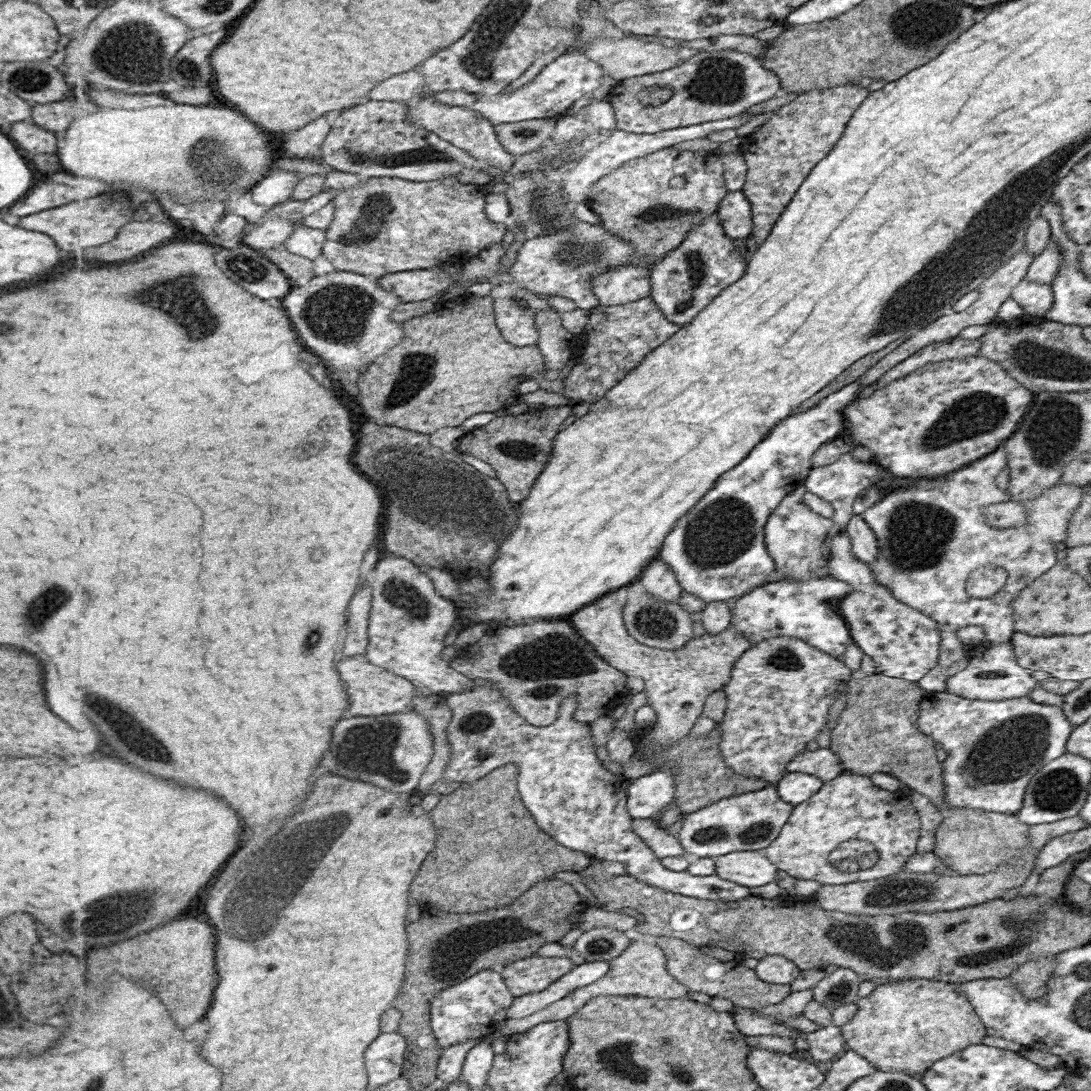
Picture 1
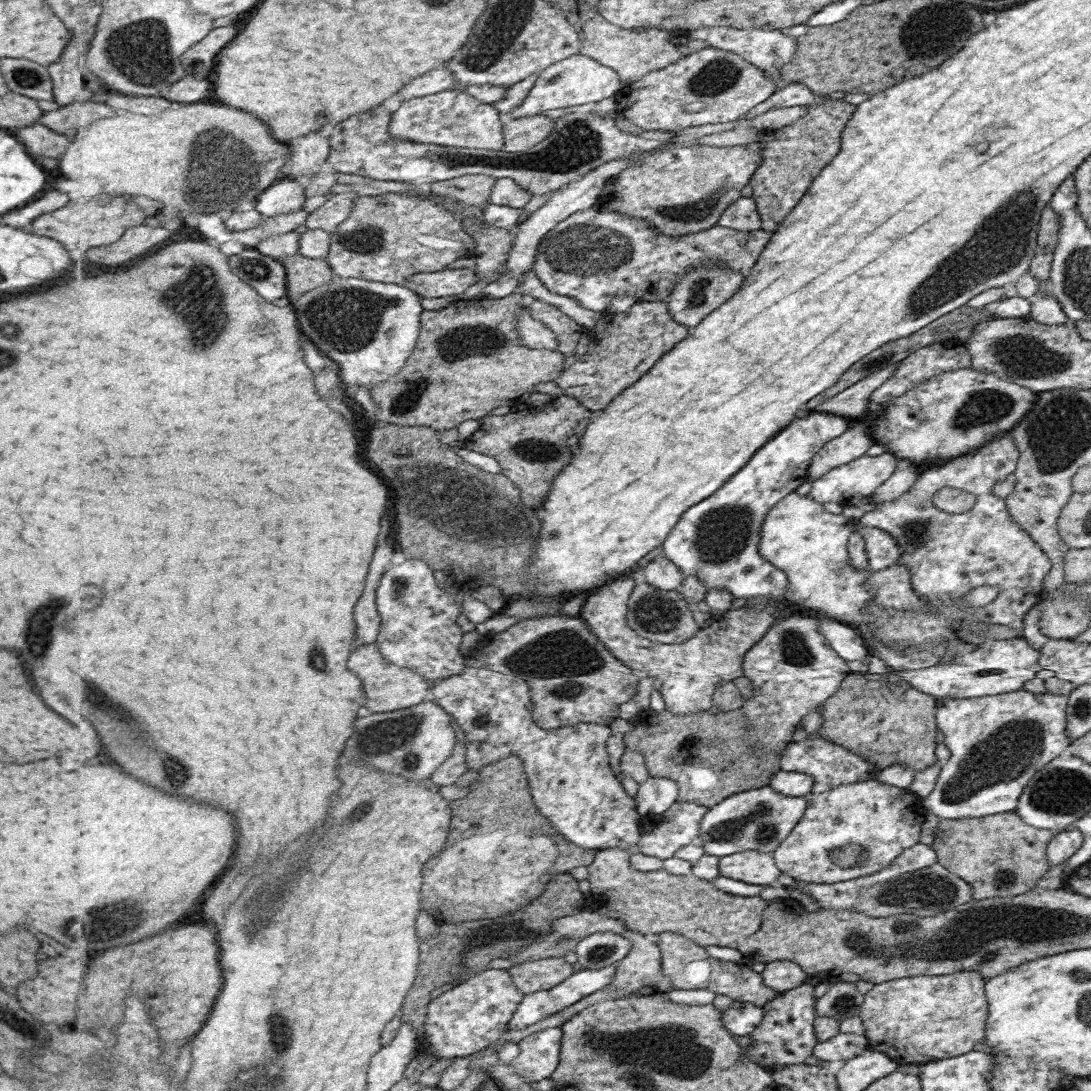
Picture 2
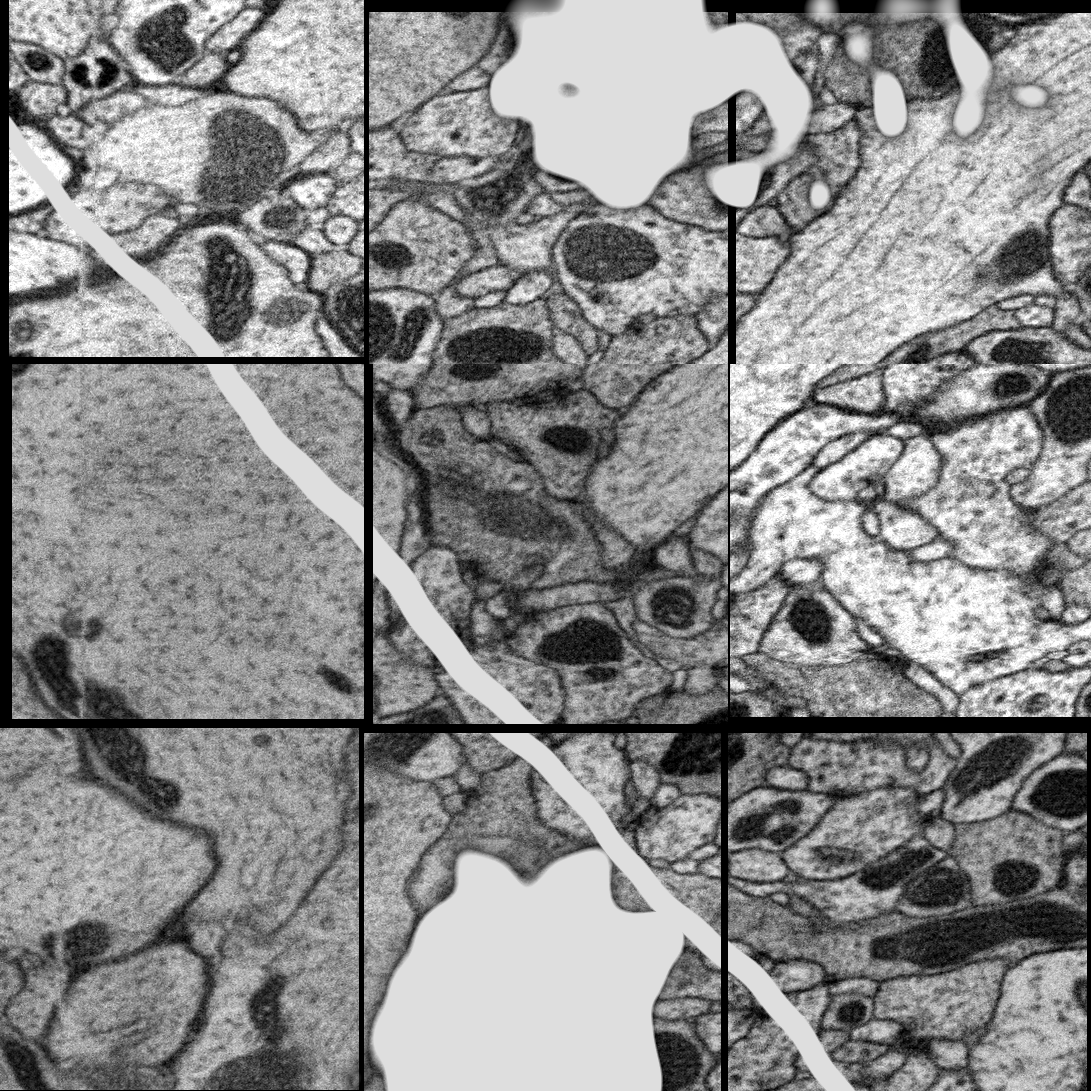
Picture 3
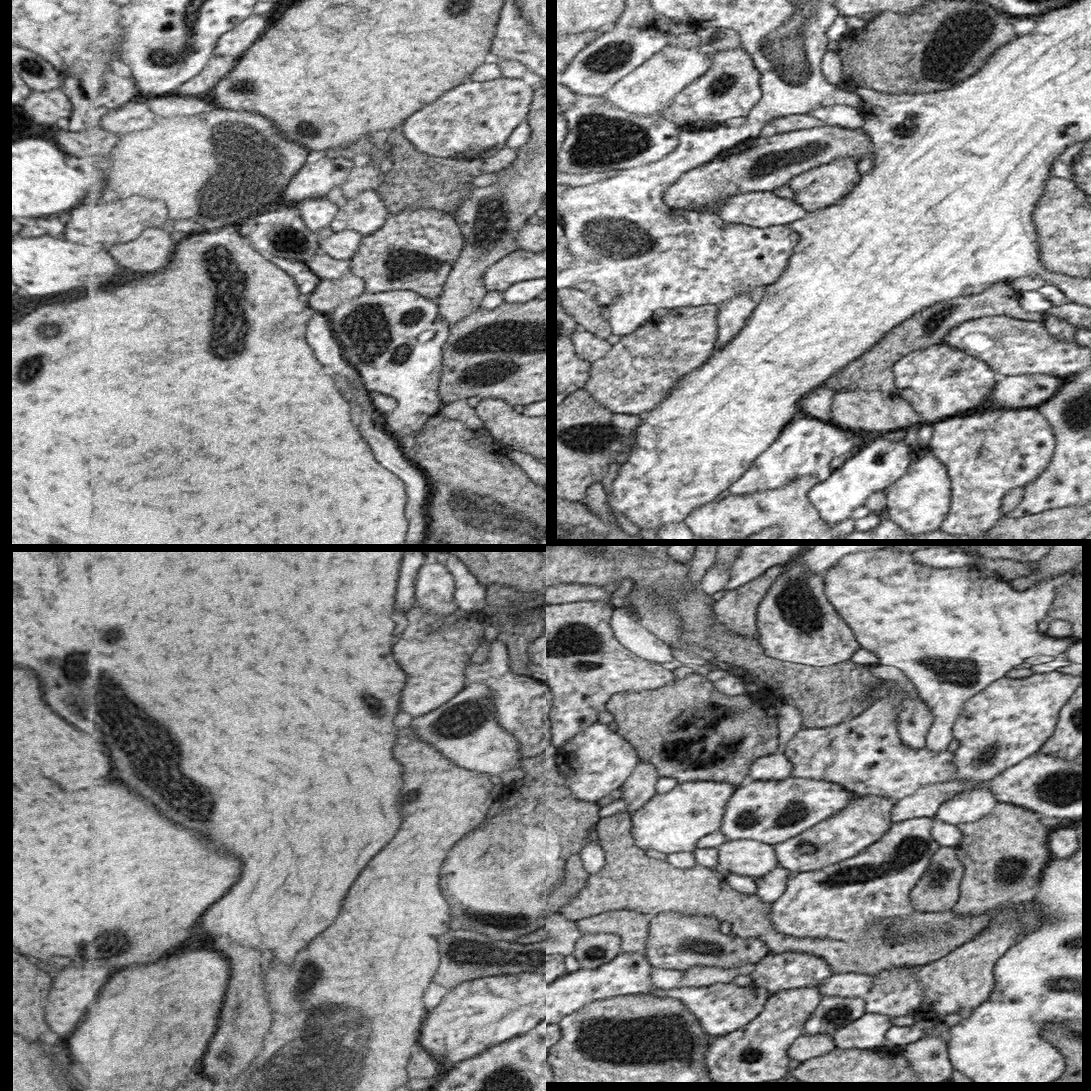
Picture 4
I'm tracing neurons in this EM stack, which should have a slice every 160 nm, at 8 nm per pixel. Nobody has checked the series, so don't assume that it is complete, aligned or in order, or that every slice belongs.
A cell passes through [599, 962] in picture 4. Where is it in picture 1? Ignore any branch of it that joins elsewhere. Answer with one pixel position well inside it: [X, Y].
[598, 945]

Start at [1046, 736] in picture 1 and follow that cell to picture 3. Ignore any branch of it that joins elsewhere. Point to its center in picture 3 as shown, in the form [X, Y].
[1002, 738]

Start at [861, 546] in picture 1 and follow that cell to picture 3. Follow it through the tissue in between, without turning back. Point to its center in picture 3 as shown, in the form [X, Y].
[902, 530]

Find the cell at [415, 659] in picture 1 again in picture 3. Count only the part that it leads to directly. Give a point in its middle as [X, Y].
[443, 601]

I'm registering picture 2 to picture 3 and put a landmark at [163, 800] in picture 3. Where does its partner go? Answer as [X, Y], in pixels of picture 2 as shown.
[179, 791]

